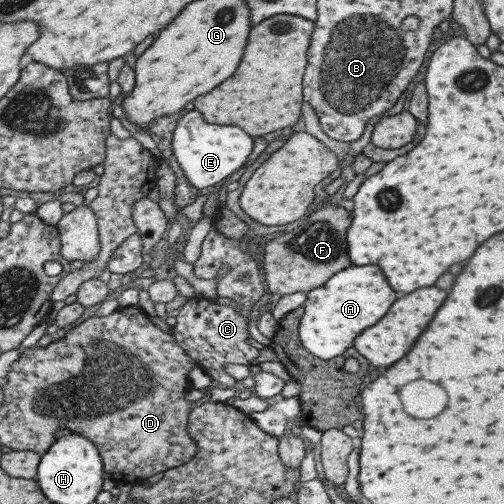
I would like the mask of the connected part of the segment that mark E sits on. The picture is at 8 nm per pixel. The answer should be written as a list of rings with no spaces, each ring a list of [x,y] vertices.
[[[198,110],[182,112],[182,116],[176,123],[171,144],[180,168],[184,170],[188,182],[196,193],[214,189],[225,178],[238,172],[240,168],[243,168],[244,162],[248,160],[254,148],[254,140],[242,128],[208,124],[204,122]]]

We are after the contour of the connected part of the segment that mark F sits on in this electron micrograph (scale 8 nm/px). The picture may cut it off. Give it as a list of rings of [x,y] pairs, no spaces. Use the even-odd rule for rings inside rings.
[[[326,200],[322,204],[322,208],[318,208],[314,214],[298,220],[295,226],[286,225],[286,230],[282,230],[282,238],[274,238],[265,244],[264,269],[266,273],[266,282],[269,290],[276,297],[282,297],[294,292],[308,292],[322,286],[324,282],[336,274],[338,270],[344,270],[346,266],[352,266],[350,258],[348,258],[348,244],[346,244],[346,230],[352,222],[352,212],[348,212],[346,208],[338,208],[332,206],[330,200]]]

